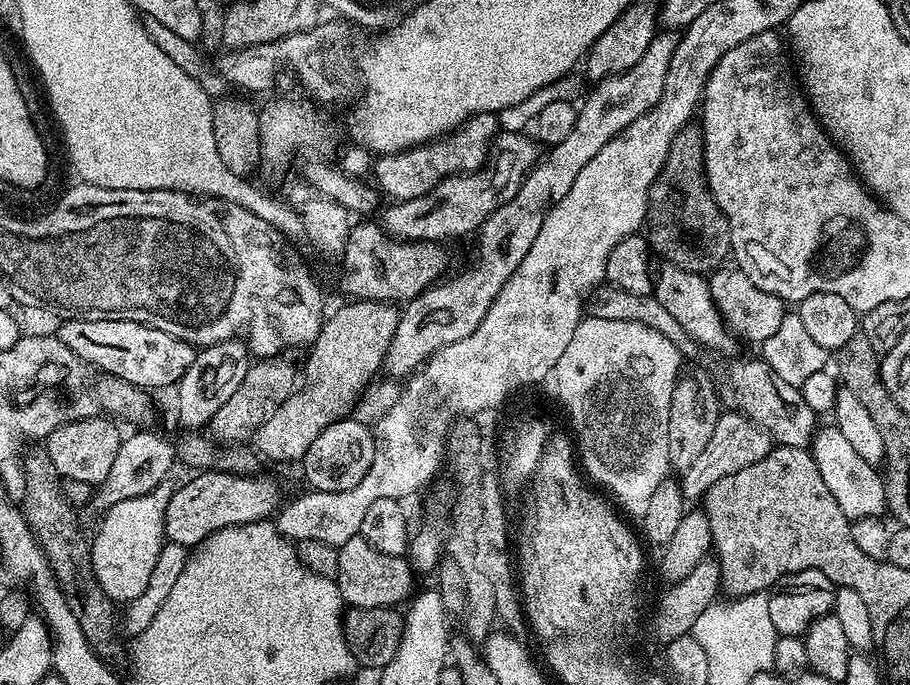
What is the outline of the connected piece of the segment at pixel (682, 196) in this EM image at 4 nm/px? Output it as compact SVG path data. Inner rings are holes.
M689 126L680 131L674 138L674 142L670 146L670 154L666 154L666 162L662 166L662 170L658 174L658 178L654 182L654 186L648 191L648 214L646 217L646 239L650 245L651 251L656 252L669 264L673 264L675 268L682 269L683 272L698 272L701 274L711 274L721 267L729 259L732 244L730 230L728 229L728 219L724 216L724 212L720 208L720 203L712 197L712 191L708 189L708 182L704 175L704 133L699 127Z

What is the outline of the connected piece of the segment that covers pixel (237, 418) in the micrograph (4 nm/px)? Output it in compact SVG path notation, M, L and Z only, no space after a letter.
M260 358L252 362L246 372L246 378L239 383L238 390L219 407L218 412L206 425L211 439L224 446L236 446L241 442L251 441L261 422L272 415L276 405L286 402L286 398L292 396L297 384L297 365L295 368L288 358Z

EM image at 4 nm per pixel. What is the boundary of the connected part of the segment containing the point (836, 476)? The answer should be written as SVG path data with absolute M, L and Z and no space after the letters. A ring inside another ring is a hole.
M835 426L821 427L810 445L810 451L822 474L822 482L826 482L830 494L834 494L834 502L842 506L842 514L846 514L849 522L885 515L888 506L885 477L876 473L879 472L877 465L866 462L866 458L859 456L854 446L850 446L850 441Z

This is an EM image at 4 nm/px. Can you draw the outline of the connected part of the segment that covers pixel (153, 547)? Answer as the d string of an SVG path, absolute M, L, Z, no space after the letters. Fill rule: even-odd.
M166 477L152 492L114 504L99 519L98 530L89 545L91 566L99 586L115 603L127 604L142 594L150 580L161 546L166 542L166 506L180 485L179 479L175 478Z

